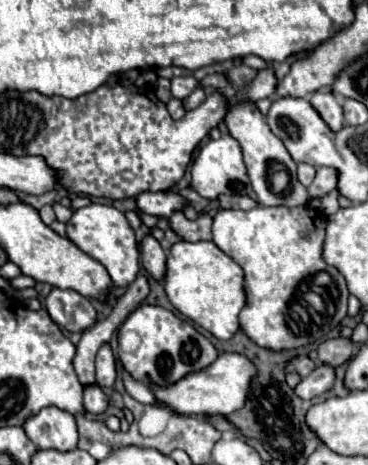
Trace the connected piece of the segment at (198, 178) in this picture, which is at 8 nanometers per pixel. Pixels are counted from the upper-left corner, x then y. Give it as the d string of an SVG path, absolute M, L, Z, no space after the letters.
M221 134L221 138L217 140L209 140L205 146L201 146L193 168L191 168L191 186L209 200L215 200L219 194L245 194L245 196L253 196L251 190L251 182L243 164L243 156L241 156L241 146L235 138L231 138L231 134Z

